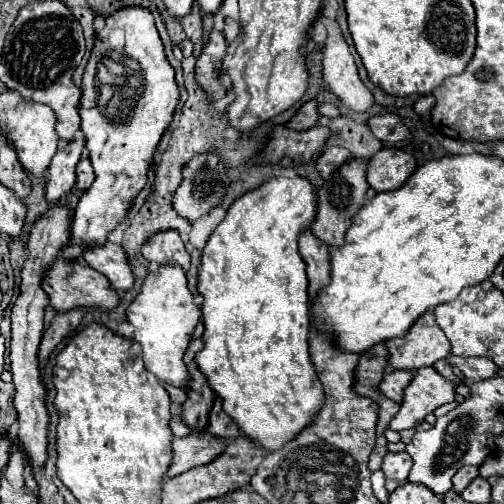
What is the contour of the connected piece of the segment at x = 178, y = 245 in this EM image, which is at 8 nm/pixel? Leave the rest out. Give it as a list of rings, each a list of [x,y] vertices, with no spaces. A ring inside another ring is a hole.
[[[176,230],[160,232],[154,238],[150,238],[142,246],[142,256],[148,262],[156,262],[158,266],[164,264],[178,264],[184,270],[190,270],[190,254],[184,248],[184,242],[180,240]]]

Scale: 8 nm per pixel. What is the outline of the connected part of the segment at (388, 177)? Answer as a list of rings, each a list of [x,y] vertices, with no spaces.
[[[382,148],[368,160],[366,178],[376,192],[398,190],[416,170],[412,154],[400,148]]]

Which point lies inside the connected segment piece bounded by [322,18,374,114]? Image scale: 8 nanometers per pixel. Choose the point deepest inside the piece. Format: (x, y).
(340, 73)

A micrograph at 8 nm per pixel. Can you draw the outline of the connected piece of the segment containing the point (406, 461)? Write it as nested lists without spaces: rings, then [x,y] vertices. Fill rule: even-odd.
[[[388,452],[384,456],[382,472],[384,472],[386,480],[396,480],[398,484],[402,484],[408,480],[410,468],[412,468],[412,458],[406,452],[398,452],[398,454]]]

